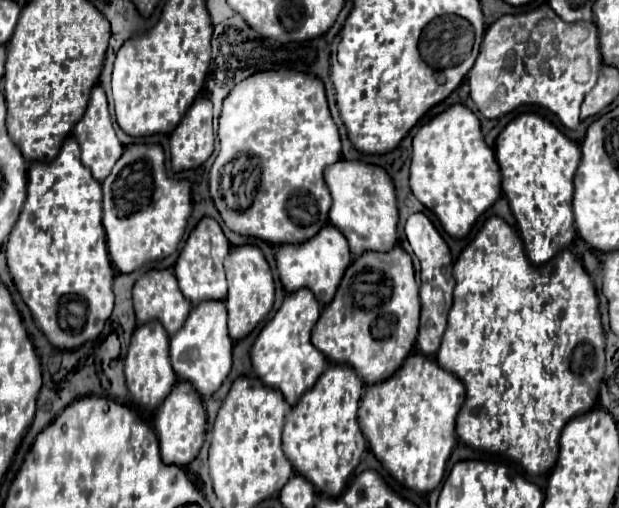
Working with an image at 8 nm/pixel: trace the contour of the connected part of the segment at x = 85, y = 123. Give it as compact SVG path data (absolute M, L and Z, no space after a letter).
M101 86L93 88L89 106L87 106L83 118L73 128L73 136L81 146L83 166L87 166L91 170L91 174L97 182L103 182L103 178L107 178L107 174L111 174L111 166L115 166L115 162L119 160L119 154L123 154L123 146L115 136L111 116L109 116L109 108L107 108L107 98L105 98L105 92Z

